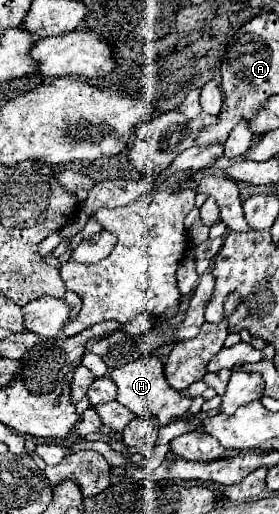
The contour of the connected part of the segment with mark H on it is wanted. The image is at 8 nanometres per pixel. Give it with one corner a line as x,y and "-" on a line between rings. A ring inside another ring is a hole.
154,353
144,355
124,367
116,367
110,373
110,377
118,385
118,397
116,397
118,403
128,407
138,417
156,419
160,425
168,425
172,419
184,417
192,405
190,397
186,397
184,393
180,393
168,385
166,377
164,377
164,363

